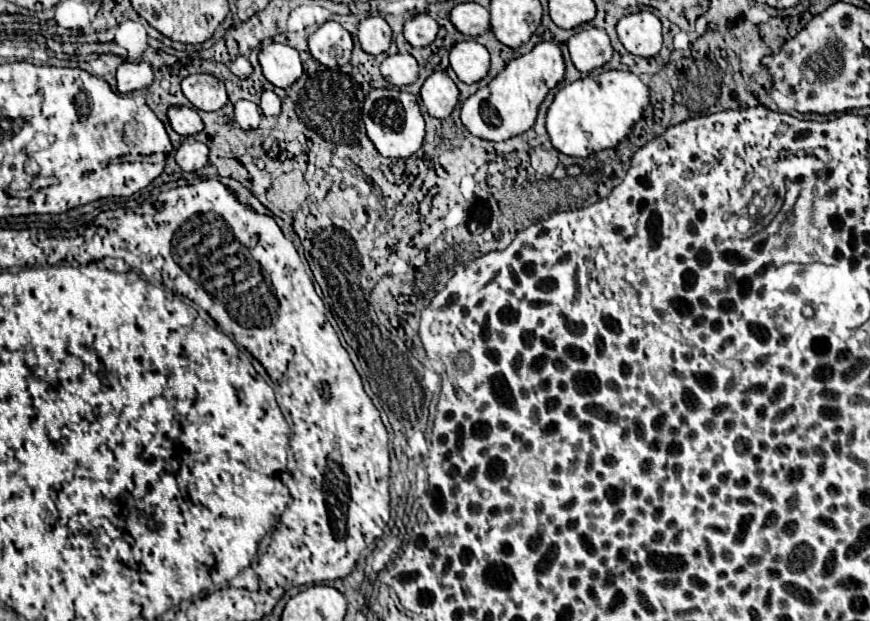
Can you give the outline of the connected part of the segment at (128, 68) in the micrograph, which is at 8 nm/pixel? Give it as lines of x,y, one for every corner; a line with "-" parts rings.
140,61
140,63
122,63
118,67
116,79
118,79
120,93
132,93
136,89
150,87
154,81
154,75
152,75
152,67

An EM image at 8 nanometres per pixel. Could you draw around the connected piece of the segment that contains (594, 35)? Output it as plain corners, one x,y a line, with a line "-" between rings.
588,27
578,31
568,41
570,57
578,71
590,73
612,59
612,45
604,29

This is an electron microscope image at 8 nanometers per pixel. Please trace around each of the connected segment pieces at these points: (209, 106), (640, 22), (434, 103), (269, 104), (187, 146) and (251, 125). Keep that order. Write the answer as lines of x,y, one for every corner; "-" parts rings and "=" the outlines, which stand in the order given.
190,75
182,81
182,91
186,99
200,111
218,111
228,103
226,87
220,79
212,75
=
640,11
618,21
622,45
638,57
654,57
662,49
662,23
650,11
=
442,71
432,73
422,85
422,101
430,117
446,119
452,115
458,103
458,87
456,83
=
264,91
262,93
262,103
260,103
264,115
278,117
280,115
280,97
274,91
=
184,141
176,151
176,163
182,171
198,171
208,163
208,147
198,141
=
238,101
234,105
234,117
242,129
256,129
260,123
260,109
252,101

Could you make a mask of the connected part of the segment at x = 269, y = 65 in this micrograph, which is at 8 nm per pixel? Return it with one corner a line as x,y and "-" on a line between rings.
266,43
260,51
260,65
266,79
276,87
290,87
302,75
302,61
296,49
282,43

